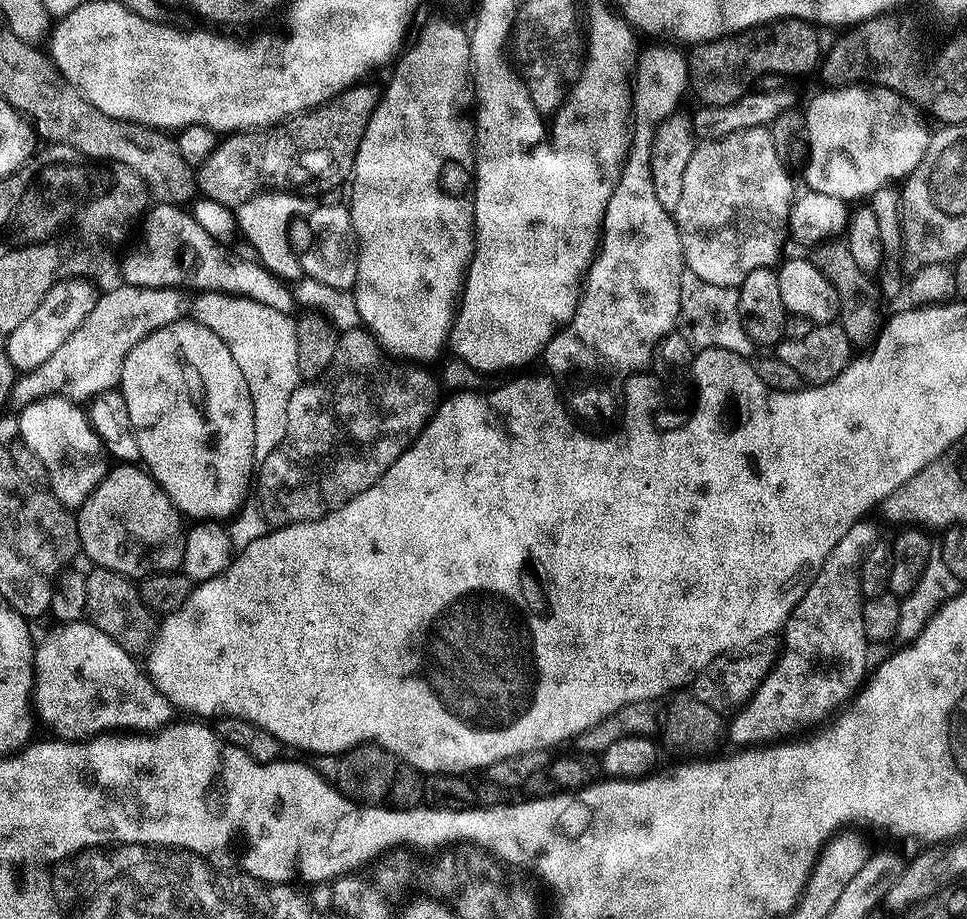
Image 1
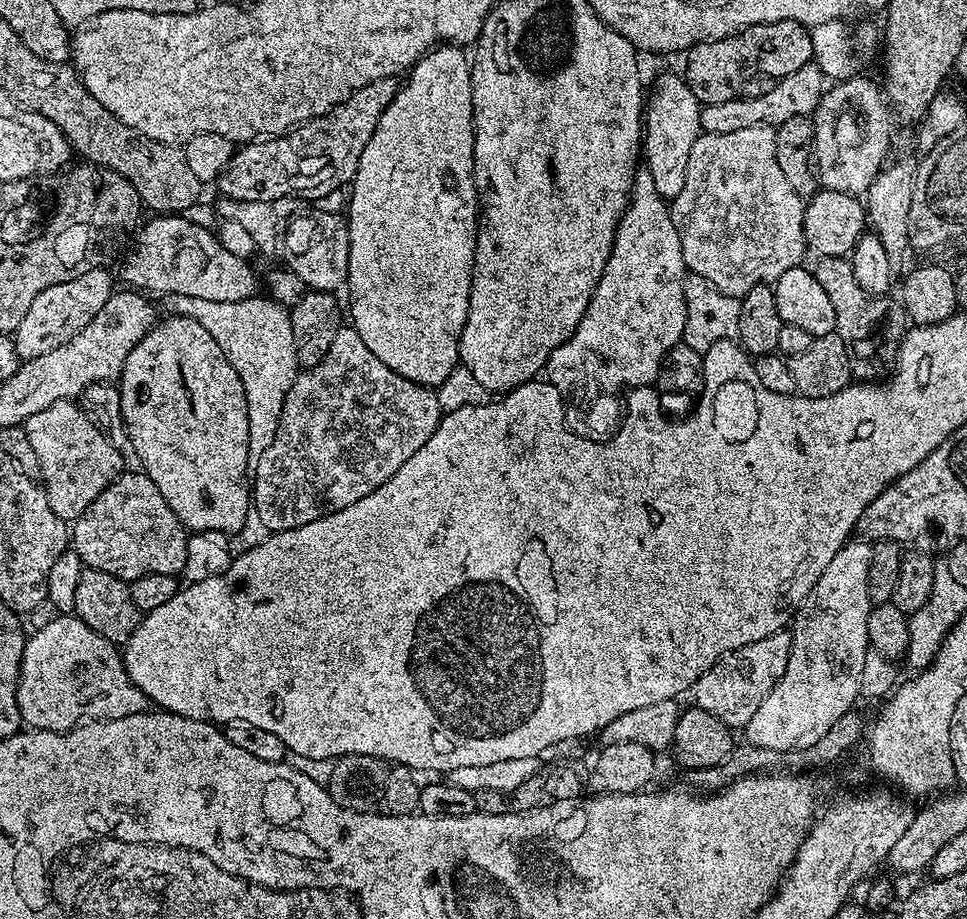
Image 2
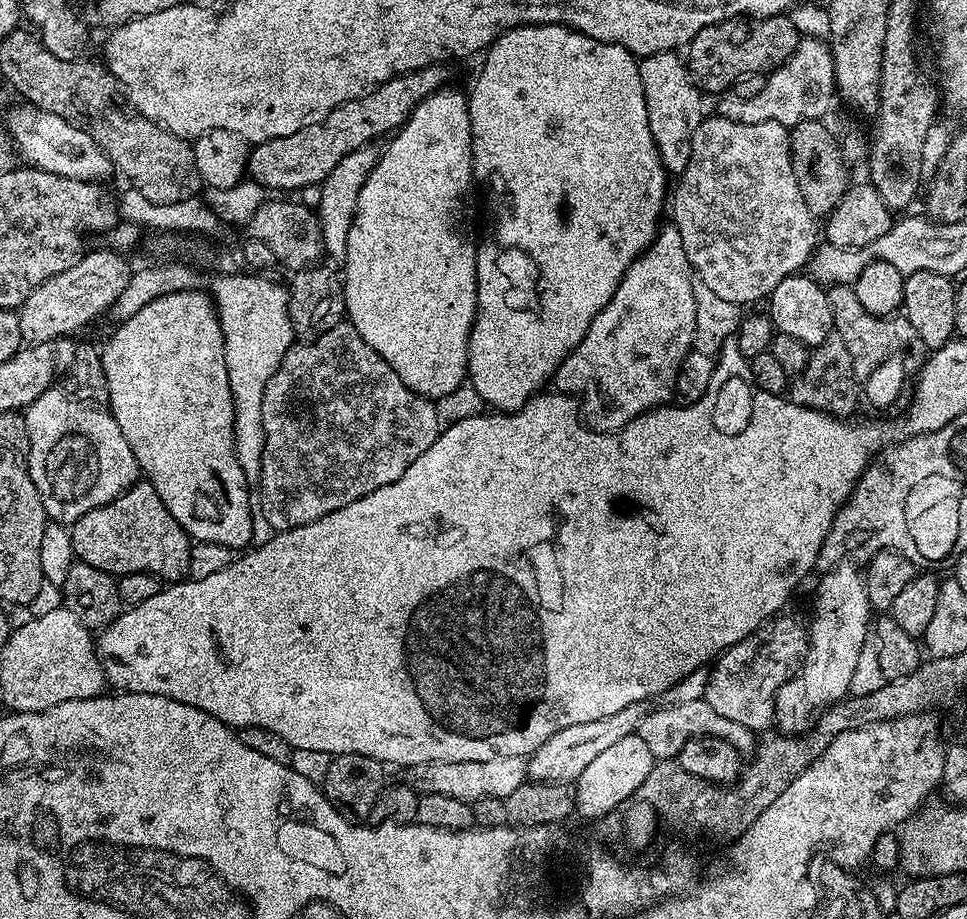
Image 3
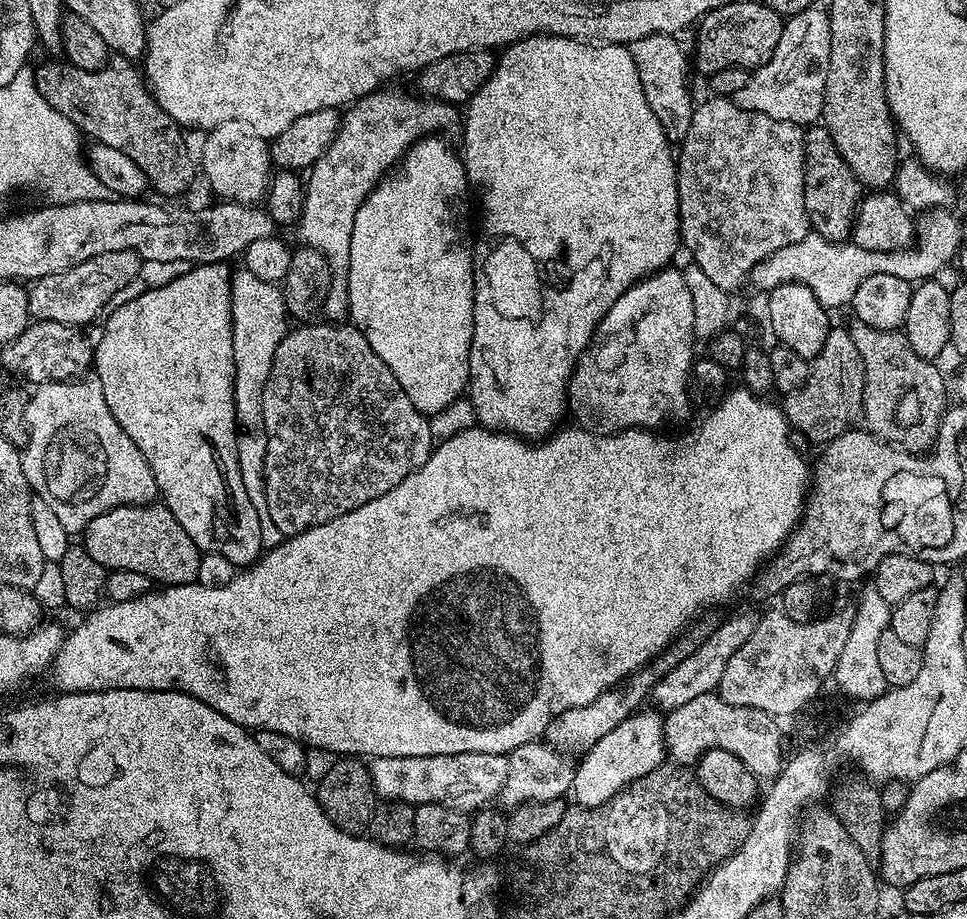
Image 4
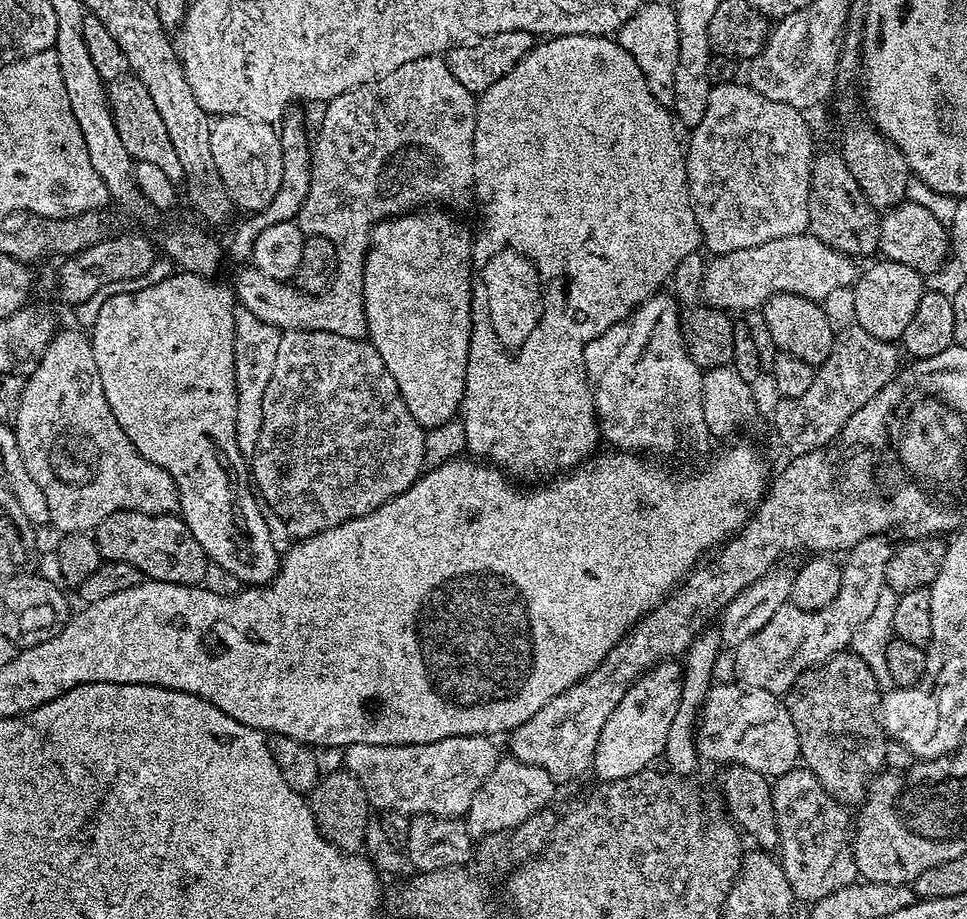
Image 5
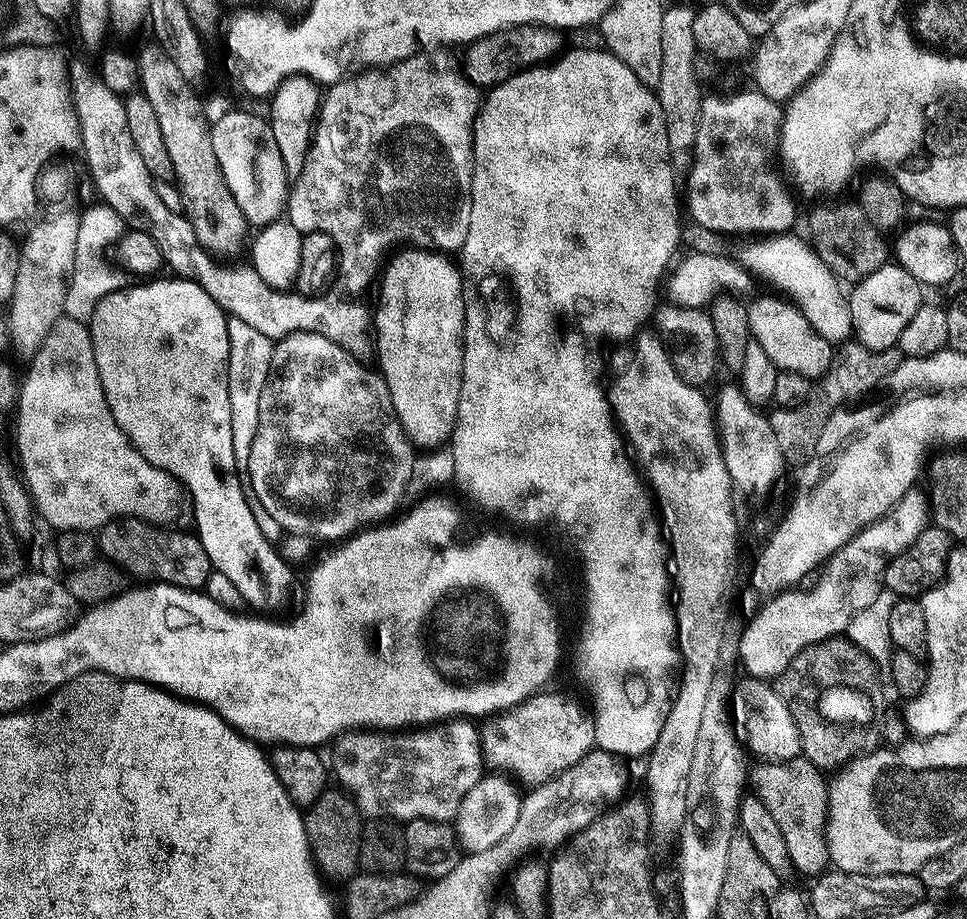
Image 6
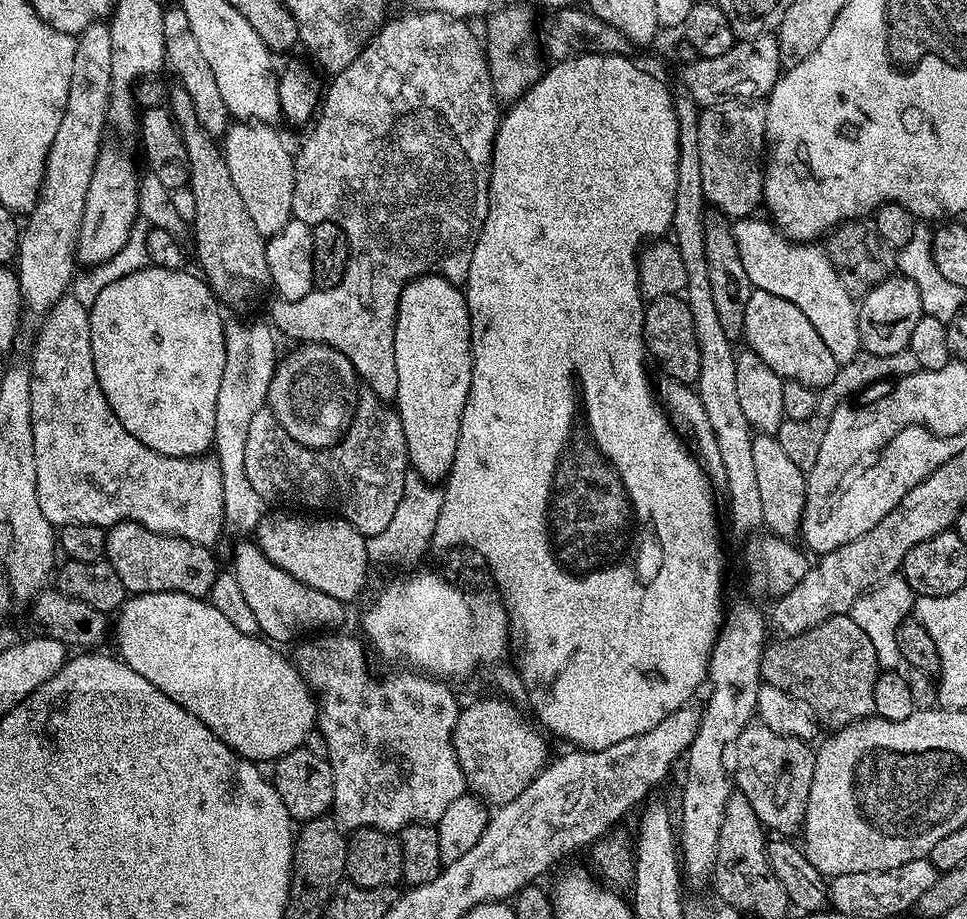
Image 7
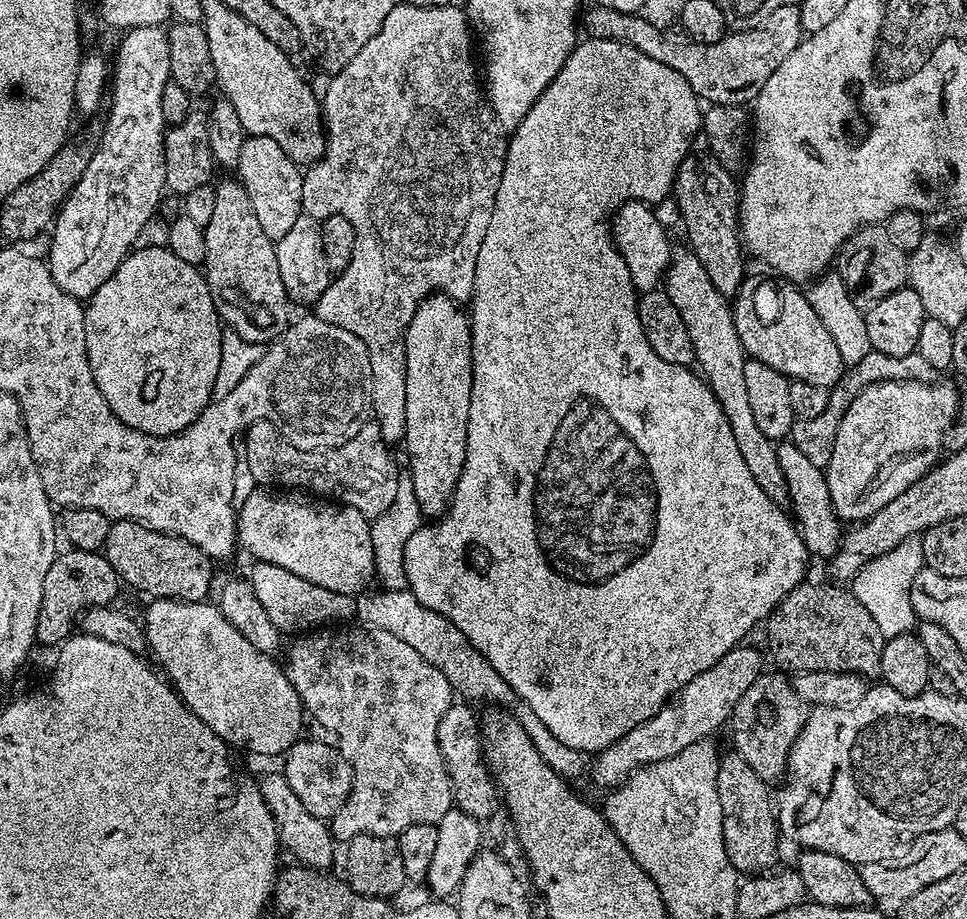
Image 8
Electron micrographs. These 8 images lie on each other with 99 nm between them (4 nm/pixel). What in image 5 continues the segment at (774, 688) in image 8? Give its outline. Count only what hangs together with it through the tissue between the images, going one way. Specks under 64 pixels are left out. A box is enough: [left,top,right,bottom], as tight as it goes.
[772,766,857,902]

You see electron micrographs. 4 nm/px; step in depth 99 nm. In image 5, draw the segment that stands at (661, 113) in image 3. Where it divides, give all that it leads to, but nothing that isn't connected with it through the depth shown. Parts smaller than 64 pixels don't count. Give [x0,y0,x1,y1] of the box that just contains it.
[618,2,678,106]

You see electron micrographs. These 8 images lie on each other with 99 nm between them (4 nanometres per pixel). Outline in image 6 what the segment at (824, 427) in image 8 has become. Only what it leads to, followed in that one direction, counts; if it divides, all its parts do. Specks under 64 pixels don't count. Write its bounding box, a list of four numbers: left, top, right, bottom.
[768,342,902,466]

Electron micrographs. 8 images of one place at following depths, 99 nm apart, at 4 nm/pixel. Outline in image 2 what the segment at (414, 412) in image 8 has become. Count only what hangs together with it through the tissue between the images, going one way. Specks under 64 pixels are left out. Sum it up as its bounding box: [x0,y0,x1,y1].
[346,44,478,389]

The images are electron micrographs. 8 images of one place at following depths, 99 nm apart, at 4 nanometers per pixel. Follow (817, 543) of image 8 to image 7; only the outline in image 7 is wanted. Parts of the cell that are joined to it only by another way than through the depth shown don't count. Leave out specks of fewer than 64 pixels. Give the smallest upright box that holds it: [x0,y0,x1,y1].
[751,433,807,539]

